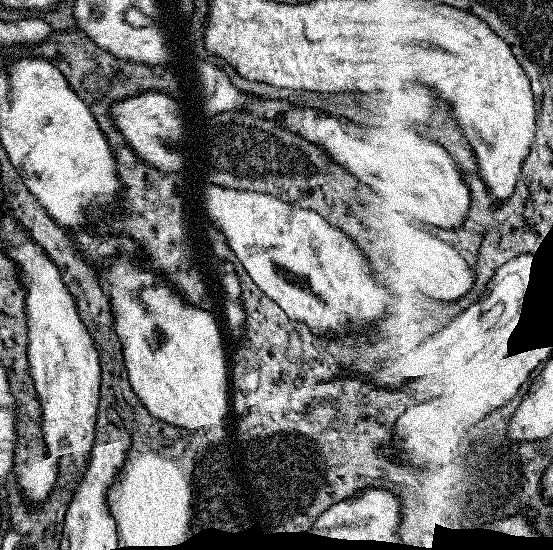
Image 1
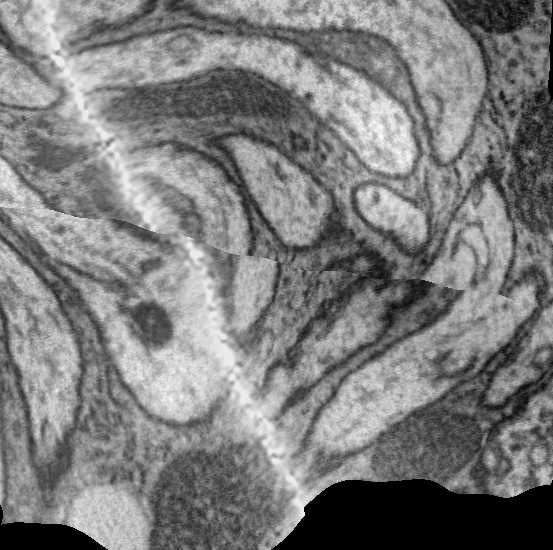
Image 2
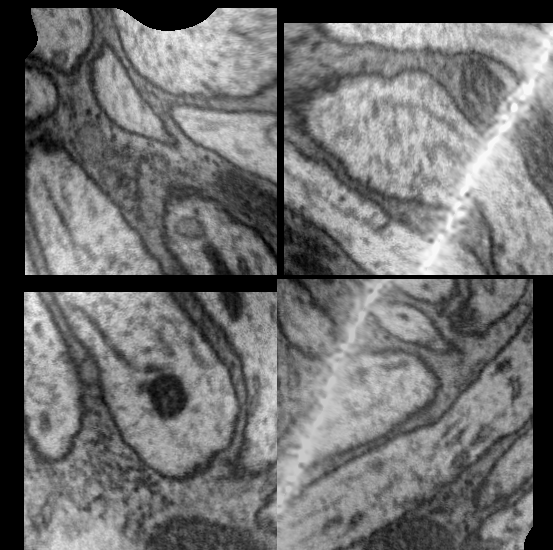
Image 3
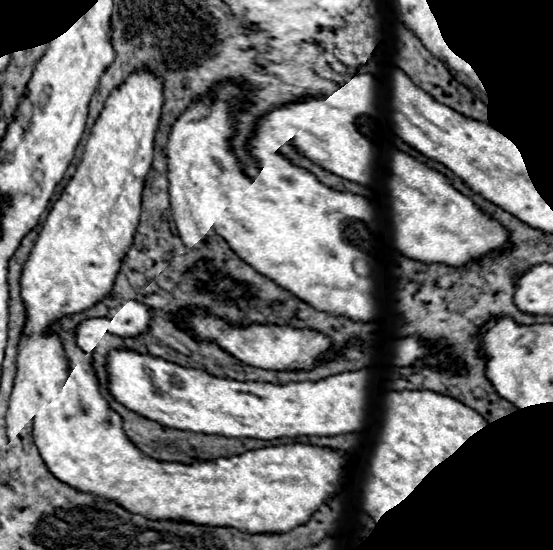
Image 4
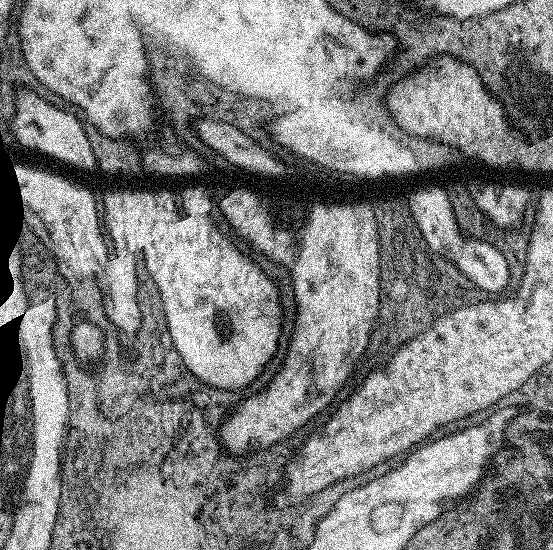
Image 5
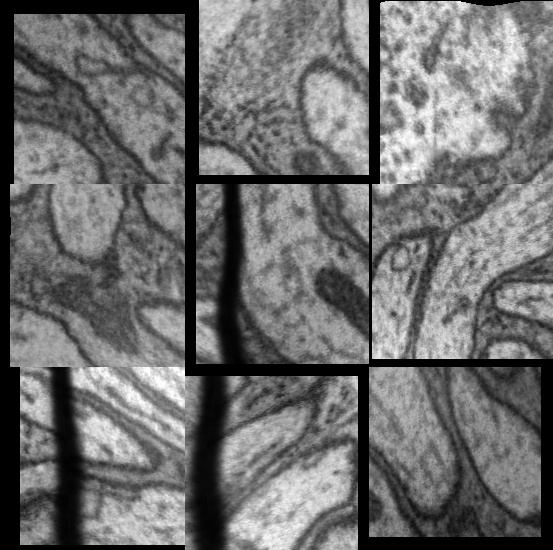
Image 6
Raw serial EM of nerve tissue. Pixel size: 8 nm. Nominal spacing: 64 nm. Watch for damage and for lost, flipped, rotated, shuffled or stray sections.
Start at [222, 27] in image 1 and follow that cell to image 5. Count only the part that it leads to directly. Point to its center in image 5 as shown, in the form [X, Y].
[481, 356]

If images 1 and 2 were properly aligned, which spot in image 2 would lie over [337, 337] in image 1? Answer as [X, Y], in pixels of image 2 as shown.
[349, 282]

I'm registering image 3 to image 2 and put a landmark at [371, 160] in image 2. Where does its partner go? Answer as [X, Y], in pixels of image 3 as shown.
[409, 290]

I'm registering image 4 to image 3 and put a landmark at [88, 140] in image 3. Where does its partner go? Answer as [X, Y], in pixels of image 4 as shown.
[465, 299]

